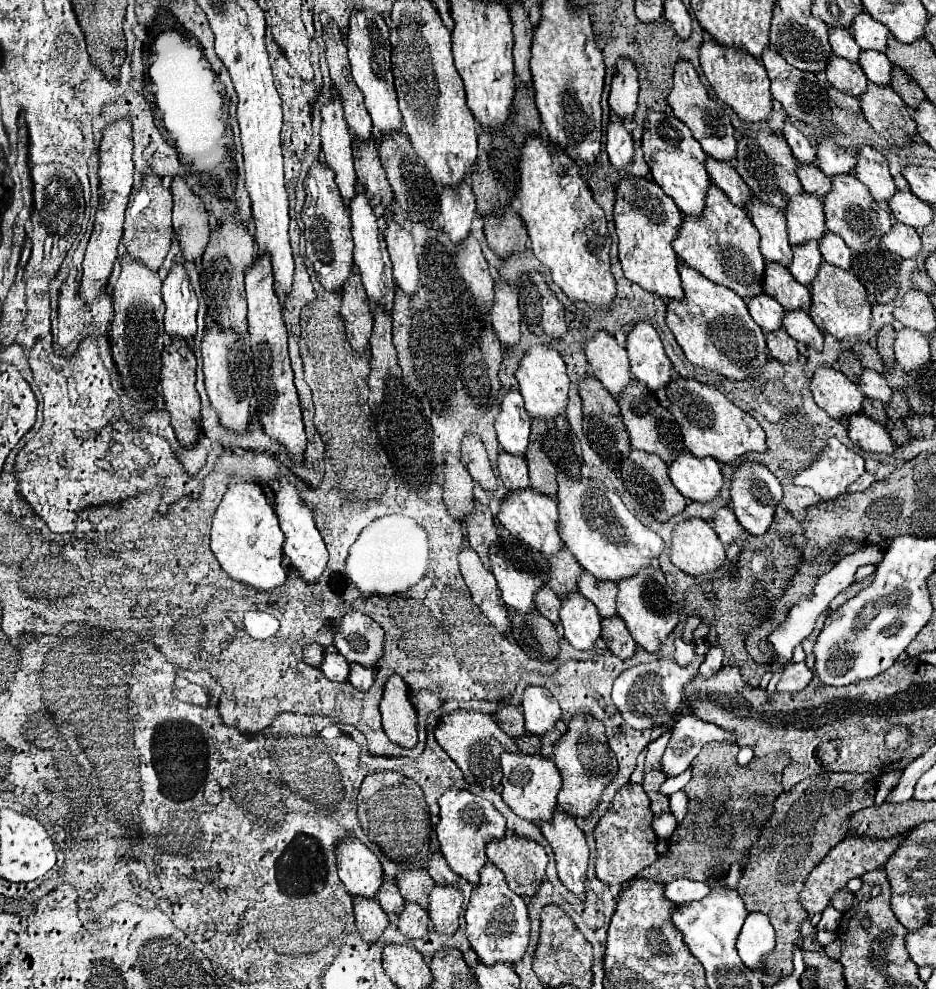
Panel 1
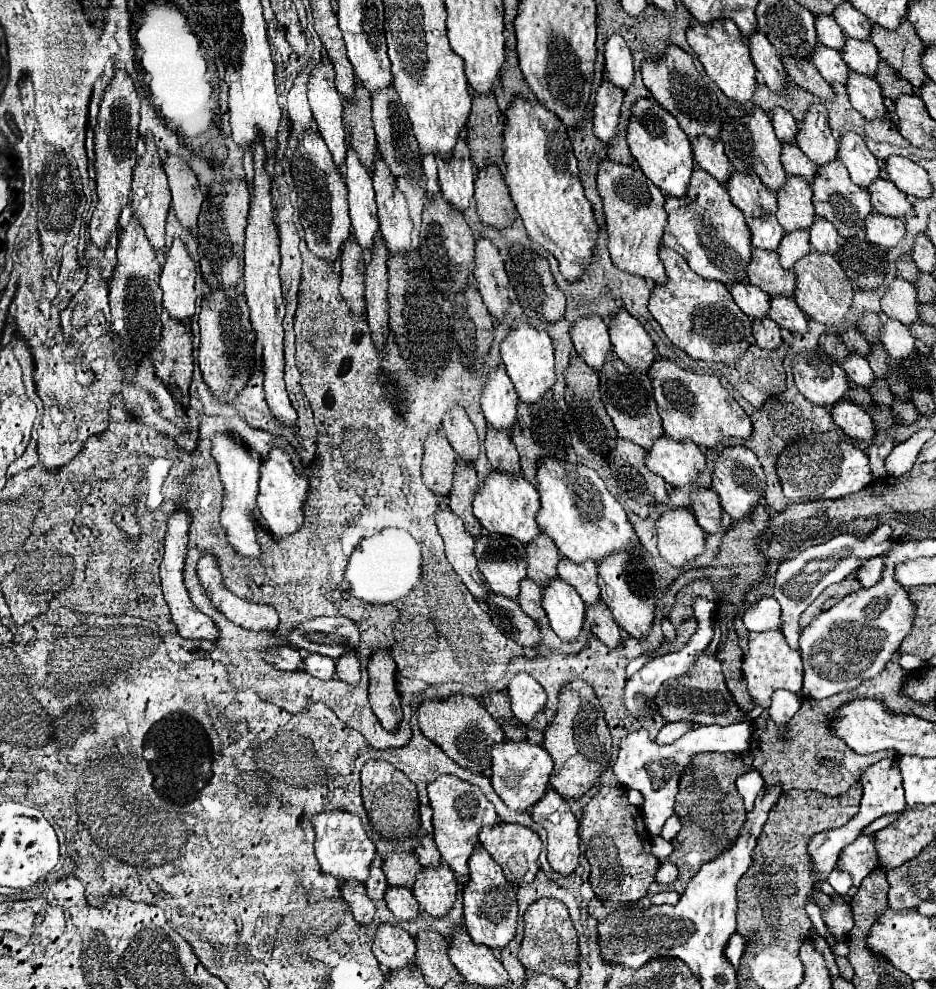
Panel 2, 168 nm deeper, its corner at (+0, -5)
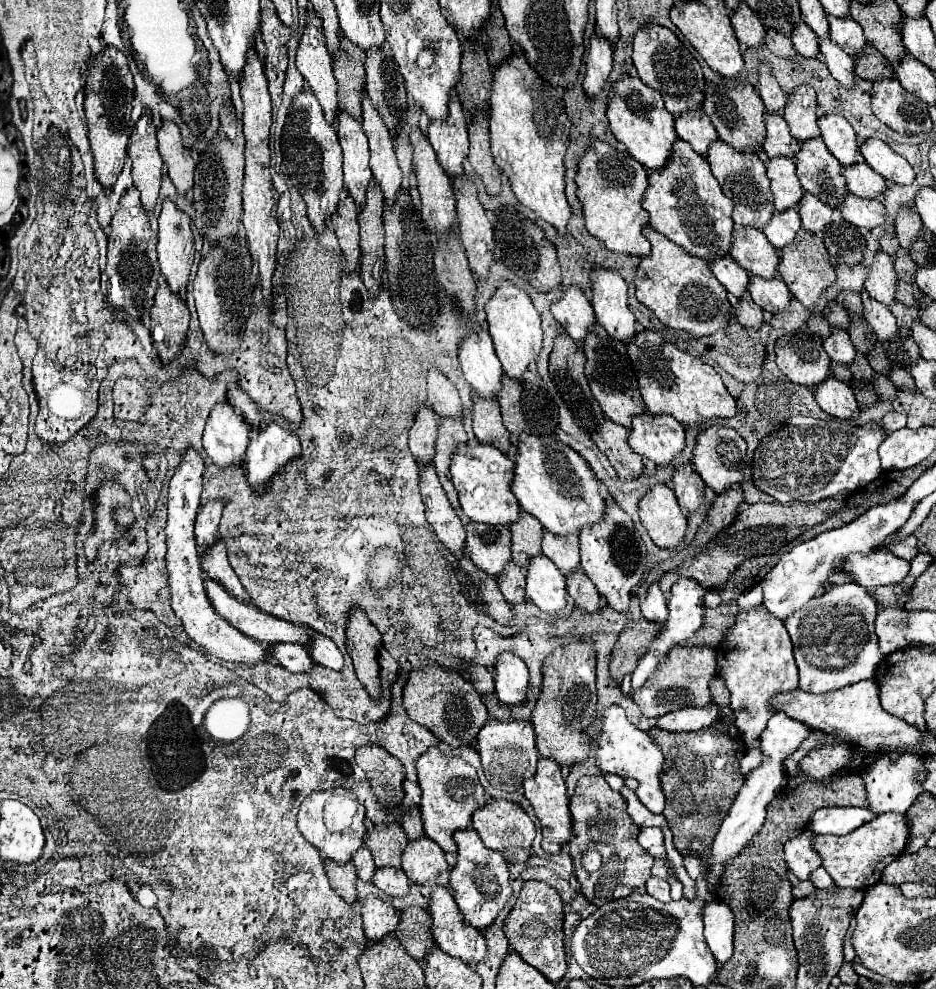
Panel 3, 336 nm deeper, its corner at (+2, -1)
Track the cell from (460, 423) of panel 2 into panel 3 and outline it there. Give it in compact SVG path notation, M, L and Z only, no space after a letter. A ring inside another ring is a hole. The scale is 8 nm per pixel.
M437 370L435 374L429 374L429 404L441 418L455 418L463 420L463 406L459 400L457 388Z

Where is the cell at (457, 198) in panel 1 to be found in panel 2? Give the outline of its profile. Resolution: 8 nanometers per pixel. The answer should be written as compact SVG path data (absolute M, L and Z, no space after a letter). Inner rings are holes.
M463 134L459 136L449 162L443 160L441 156L435 156L435 160L439 168L439 186L443 190L443 198L459 212L465 212L469 200L473 198L473 182L475 182L473 160L469 156L465 136Z

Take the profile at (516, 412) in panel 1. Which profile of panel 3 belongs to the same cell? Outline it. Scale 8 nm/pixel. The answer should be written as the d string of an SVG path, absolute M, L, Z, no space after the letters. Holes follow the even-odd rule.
M487 330L465 336L465 340L459 344L459 362L465 380L473 386L477 396L497 400L503 368Z

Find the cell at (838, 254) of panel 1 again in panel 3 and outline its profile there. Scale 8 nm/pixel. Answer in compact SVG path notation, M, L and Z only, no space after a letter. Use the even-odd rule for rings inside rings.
M809 192L803 196L797 210L799 210L799 216L801 216L803 228L813 232L813 234L823 232L829 226L831 214L833 214L833 210L827 204L823 204L817 196L813 196Z

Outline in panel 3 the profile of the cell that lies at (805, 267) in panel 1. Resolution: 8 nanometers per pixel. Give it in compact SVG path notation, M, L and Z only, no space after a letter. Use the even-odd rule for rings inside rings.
M785 210L785 212L775 212L771 222L763 228L767 240L777 248L785 248L787 244L791 244L797 236L797 232L801 230L801 218L797 214L797 210Z

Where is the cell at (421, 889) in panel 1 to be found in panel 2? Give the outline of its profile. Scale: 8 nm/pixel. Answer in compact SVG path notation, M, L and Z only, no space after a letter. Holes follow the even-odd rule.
M397 852L383 860L383 872L389 886L413 888L413 878L417 870L421 870L421 864L417 862L415 852Z

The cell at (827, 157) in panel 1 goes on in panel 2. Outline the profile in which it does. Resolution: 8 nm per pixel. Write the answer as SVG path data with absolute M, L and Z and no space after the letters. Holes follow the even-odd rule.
M811 104L807 108L797 132L797 146L817 166L837 158L837 140L831 134L823 104Z

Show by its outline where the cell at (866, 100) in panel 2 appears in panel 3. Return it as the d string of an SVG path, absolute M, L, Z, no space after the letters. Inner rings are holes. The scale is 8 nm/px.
M829 38L821 40L821 54L823 54L823 62L827 64L831 76L843 86L843 88L853 88L855 84L855 60L845 54L839 46L835 46Z

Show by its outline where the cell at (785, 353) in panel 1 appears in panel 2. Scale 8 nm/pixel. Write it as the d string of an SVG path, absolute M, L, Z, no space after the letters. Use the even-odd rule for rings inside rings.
M763 318L759 322L753 320L751 322L751 330L753 330L755 342L757 342L759 348L773 350L773 348L777 348L783 342L781 334L779 334L779 326L771 318Z

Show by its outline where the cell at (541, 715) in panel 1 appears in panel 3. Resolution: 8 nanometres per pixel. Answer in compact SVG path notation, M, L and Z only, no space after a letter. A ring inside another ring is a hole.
M503 652L495 664L495 694L497 698L507 704L523 704L527 700L527 690L529 690L529 670L527 664L509 654Z

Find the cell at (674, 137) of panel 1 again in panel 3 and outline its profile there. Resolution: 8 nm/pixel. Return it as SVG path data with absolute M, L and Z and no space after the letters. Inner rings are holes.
M623 76L609 90L607 118L613 136L627 146L629 154L647 170L663 170L673 154L673 144L679 138L675 132L675 118L667 112L657 90L645 86L639 78Z

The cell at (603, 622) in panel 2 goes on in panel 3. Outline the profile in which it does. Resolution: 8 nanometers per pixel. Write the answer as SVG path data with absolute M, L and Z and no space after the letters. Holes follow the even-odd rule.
M577 570L567 576L567 594L587 614L597 614L603 606L599 592L595 590L593 582L587 578L587 574L583 570Z

